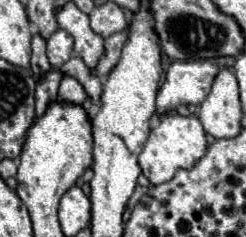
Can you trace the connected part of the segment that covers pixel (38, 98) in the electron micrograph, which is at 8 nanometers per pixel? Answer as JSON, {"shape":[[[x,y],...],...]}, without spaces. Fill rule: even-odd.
{"shape":[[[51,70],[41,82],[37,82],[37,90],[35,90],[35,106],[37,106],[37,118],[41,118],[49,104],[55,102],[57,98],[57,88],[59,88],[59,80],[63,76],[59,76],[59,70]]]}

